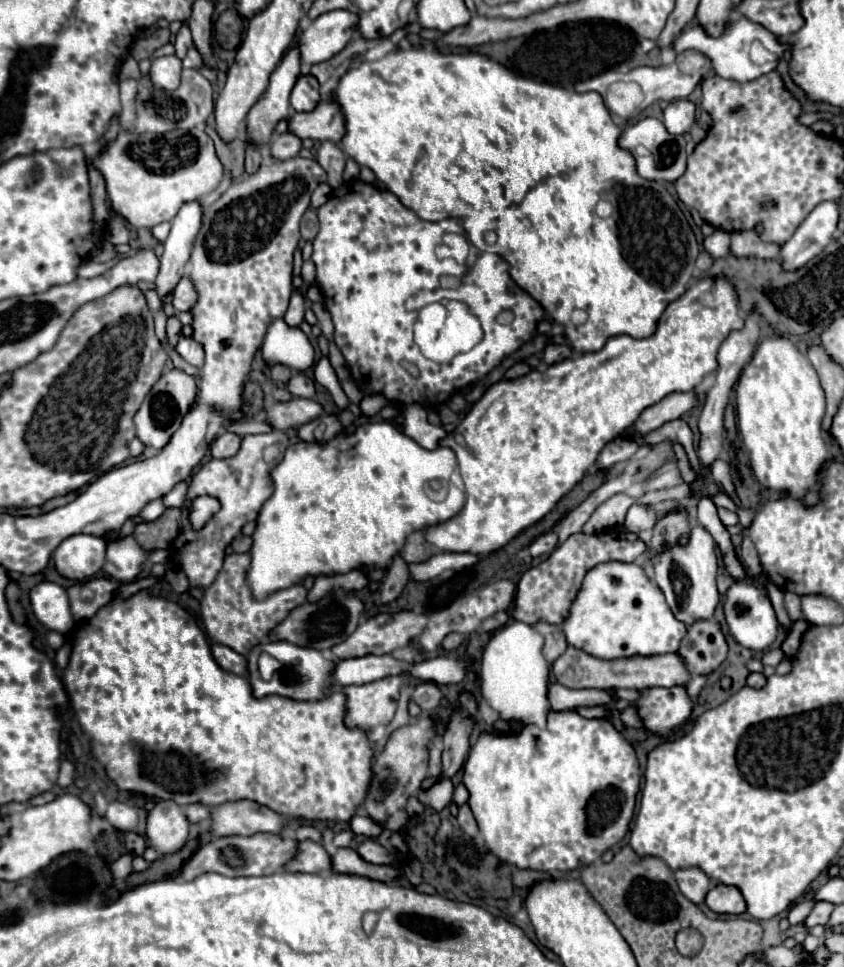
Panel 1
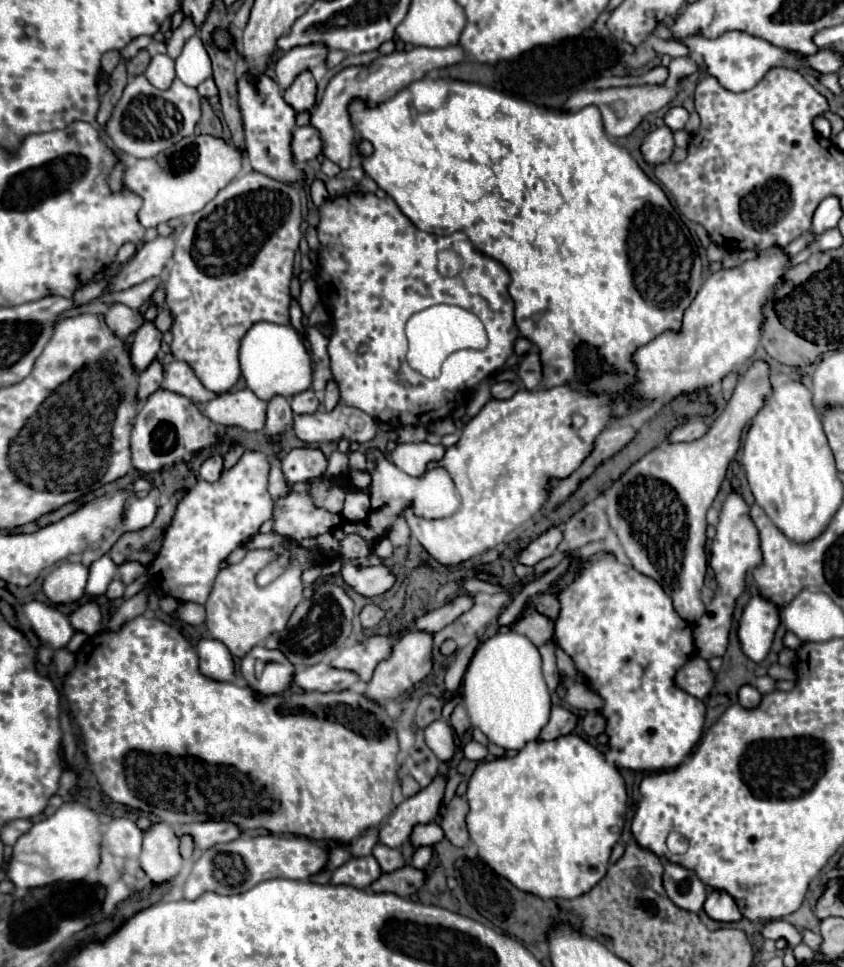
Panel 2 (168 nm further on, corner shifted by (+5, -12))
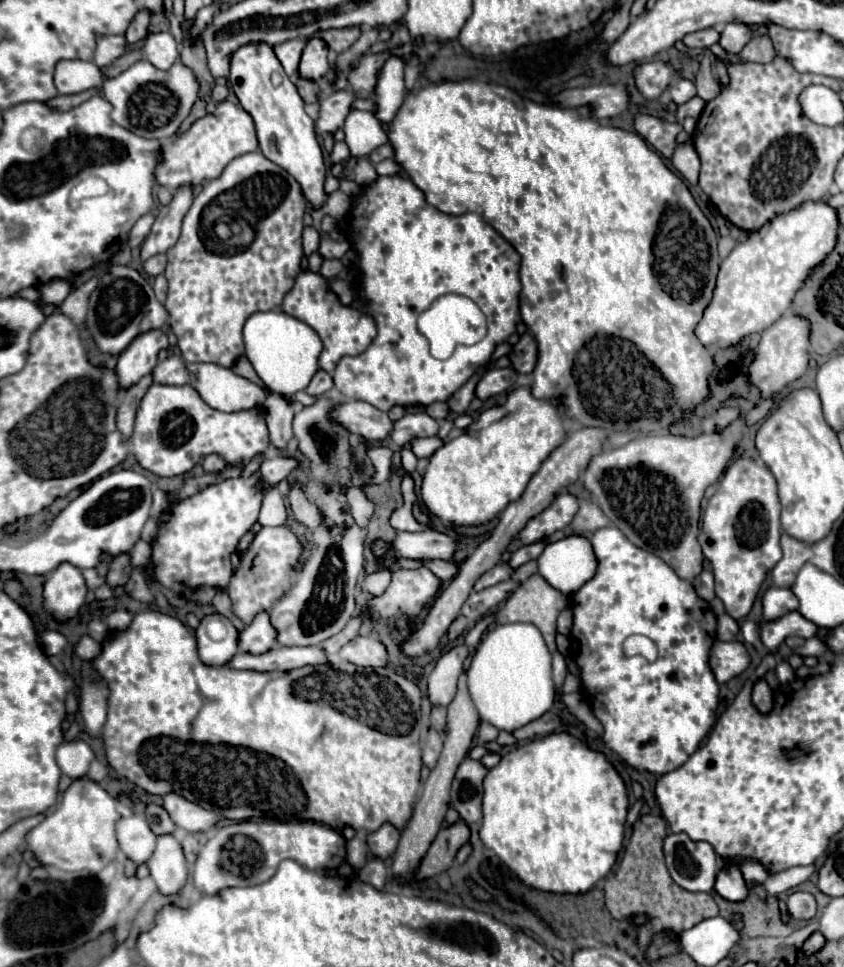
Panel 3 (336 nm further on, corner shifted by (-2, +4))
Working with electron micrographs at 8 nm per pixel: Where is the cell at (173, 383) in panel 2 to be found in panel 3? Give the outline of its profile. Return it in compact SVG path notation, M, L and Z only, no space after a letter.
M169 356L167 360L159 362L151 370L151 376L153 376L153 382L157 384L189 384L193 380L181 356Z

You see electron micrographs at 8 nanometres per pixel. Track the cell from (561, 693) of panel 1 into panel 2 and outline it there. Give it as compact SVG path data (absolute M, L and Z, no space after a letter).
M552 706L552 718L550 722L542 728L540 738L542 740L552 740L564 734L570 734L578 724L578 716L574 712L570 712L564 706Z

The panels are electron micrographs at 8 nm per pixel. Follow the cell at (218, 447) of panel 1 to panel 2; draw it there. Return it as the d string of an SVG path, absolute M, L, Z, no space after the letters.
M212 454L204 460L200 468L200 478L206 482L216 482L224 470L224 458L220 454Z

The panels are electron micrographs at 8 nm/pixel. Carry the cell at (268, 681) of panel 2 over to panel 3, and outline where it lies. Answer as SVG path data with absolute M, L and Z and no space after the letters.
M259 612L251 624L247 624L239 634L239 650L251 654L263 654L277 644L277 632L269 622L267 612Z

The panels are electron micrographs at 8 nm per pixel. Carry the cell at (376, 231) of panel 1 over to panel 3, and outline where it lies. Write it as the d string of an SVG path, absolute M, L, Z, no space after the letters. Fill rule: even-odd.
M379 176L373 184L363 188L363 192L353 200L345 234L351 246L359 252L357 266L363 274L361 296L369 300L365 312L375 318L379 332L363 354L341 358L333 372L335 388L343 394L343 398L369 402L381 412L389 412L393 406L429 406L433 402L447 402L453 392L457 392L483 364L491 360L495 346L505 342L509 334L515 332L519 320L521 256L479 214L467 212L461 216L451 216L439 212L435 206L427 204L423 192L403 176ZM445 294L471 298L487 318L487 336L473 346L459 346L447 360L435 360L429 352L427 338L417 330L417 318Z

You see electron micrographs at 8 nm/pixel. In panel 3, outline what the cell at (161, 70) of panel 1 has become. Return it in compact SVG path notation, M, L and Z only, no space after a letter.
M157 32L157 34L147 34L145 46L143 46L145 58L157 66L159 70L171 68L171 64L179 58L177 42L171 36L171 32Z

